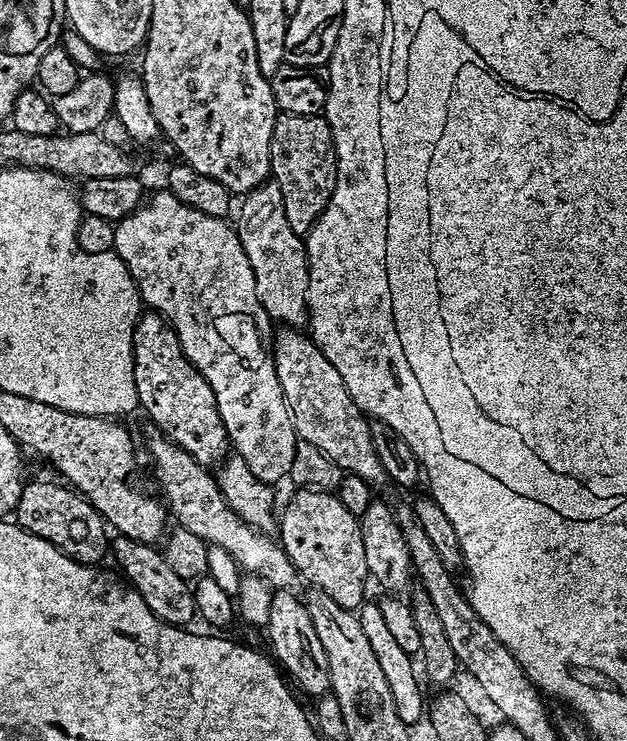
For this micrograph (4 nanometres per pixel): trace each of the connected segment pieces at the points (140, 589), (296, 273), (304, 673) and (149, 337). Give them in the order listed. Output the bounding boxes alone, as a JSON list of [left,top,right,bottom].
[[110,535,196,626],[235,182,308,326],[266,590,332,698],[134,310,229,466]]

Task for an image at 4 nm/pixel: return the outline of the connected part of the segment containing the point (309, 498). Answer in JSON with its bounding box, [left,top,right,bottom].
[278,488,370,609]

